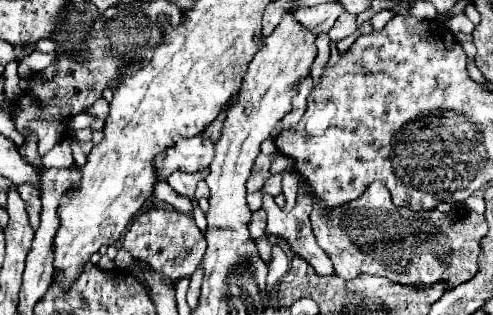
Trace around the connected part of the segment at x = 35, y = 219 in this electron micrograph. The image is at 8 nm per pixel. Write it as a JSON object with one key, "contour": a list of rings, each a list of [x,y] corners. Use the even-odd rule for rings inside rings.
{"contour":[[[19,184],[19,186],[17,186],[17,192],[19,192],[19,196],[21,196],[23,202],[25,202],[31,228],[37,230],[37,228],[39,228],[39,222],[41,222],[41,218],[39,218],[39,212],[41,212],[39,188],[37,188],[35,184]]]}

